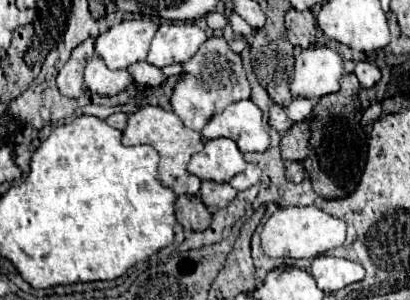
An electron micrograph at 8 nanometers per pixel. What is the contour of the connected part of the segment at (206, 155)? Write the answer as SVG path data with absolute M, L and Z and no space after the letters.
M213 139L205 143L201 153L191 157L187 171L201 181L227 183L243 171L243 167L247 167L247 163L243 161L243 155L233 139Z

